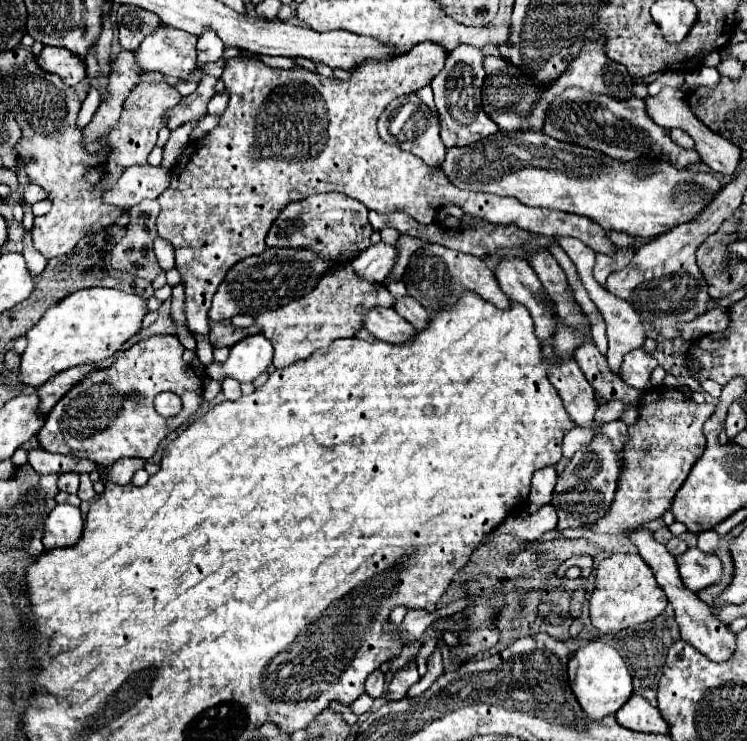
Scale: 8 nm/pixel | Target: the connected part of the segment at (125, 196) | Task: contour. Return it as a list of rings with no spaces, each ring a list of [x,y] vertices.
[[[138,165],[128,167],[106,193],[104,201],[118,207],[132,207],[144,199],[158,199],[158,195],[170,185],[170,169]]]

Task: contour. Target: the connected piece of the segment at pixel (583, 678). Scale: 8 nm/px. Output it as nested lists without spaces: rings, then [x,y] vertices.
[[[594,641],[594,643],[586,643],[584,647],[580,647],[572,661],[574,665],[574,675],[576,677],[574,683],[570,683],[580,707],[588,713],[588,717],[592,719],[602,719],[606,715],[614,715],[632,695],[632,677],[628,673],[628,667],[624,663],[624,659],[618,655],[618,651],[602,641]]]

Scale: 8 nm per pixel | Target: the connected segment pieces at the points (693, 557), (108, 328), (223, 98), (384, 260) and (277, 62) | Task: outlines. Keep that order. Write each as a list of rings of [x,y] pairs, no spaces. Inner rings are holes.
[[[698,547],[688,549],[686,553],[676,557],[676,565],[680,571],[682,583],[690,591],[700,591],[714,585],[720,579],[722,563],[716,555],[704,553]]]
[[[88,287],[88,289],[74,291],[70,297],[64,297],[62,301],[52,305],[42,315],[42,319],[26,333],[28,347],[22,353],[18,379],[30,387],[42,387],[50,377],[58,375],[60,371],[66,371],[70,367],[84,365],[84,363],[98,363],[112,357],[130,337],[134,337],[140,331],[144,315],[146,315],[146,303],[138,295],[130,295],[116,289],[104,289],[104,287]]]
[[[224,89],[222,93],[216,93],[212,99],[210,99],[210,103],[208,103],[208,113],[224,113],[224,109],[226,109],[226,105],[228,105],[228,91]]]
[[[378,243],[368,247],[364,253],[360,253],[354,261],[354,273],[370,283],[382,283],[390,269],[394,267],[394,259],[396,259],[396,247],[390,247],[386,243]]]
[[[260,57],[268,67],[276,67],[276,69],[294,69],[298,67],[294,59],[284,59],[284,57]]]

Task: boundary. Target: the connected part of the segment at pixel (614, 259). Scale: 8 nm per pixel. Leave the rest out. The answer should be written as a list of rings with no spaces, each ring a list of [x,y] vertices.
[[[618,249],[616,255],[612,255],[612,257],[598,253],[596,255],[596,265],[594,265],[594,279],[604,285],[606,277],[610,273],[624,269],[632,261],[632,255],[634,255],[632,249]]]

